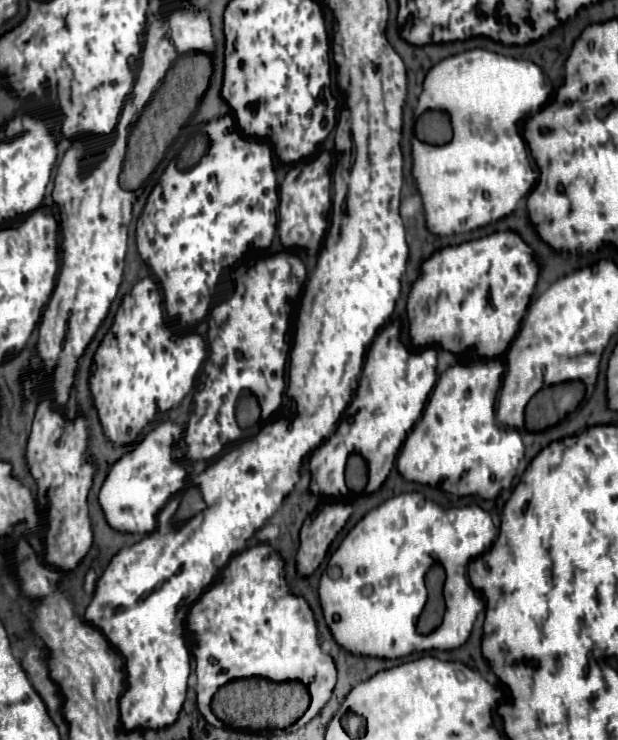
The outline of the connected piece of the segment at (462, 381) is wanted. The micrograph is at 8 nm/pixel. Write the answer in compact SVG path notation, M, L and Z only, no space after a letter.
M482 359L482 361L470 361L466 365L456 363L440 375L420 421L406 437L398 457L398 471L406 479L422 485L440 485L442 491L446 491L452 499L460 499L464 495L494 499L500 491L512 487L512 479L516 477L518 463L524 457L524 443L516 429L502 427L494 415L496 395L502 385L504 369L506 365L502 359L490 359L490 361Z

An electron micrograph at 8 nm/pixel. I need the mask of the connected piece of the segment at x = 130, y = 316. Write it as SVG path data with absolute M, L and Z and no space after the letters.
M144 277L142 281L138 281L130 289L130 293L124 295L112 327L108 329L108 333L104 335L94 353L96 369L90 377L90 391L106 437L114 445L132 443L140 435L140 431L154 419L154 415L158 413L158 405L162 405L164 413L168 409L175 408L188 395L194 387L196 373L204 363L204 359L206 359L206 343L202 335L190 333L184 337L172 337L172 333L168 331L162 313L162 295L156 279Z

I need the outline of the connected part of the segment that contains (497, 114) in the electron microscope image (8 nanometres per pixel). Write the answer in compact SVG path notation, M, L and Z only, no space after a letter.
M472 49L446 57L428 71L414 115L418 118L429 109L444 109L450 113L454 127L454 137L448 145L426 145L416 138L412 139L414 157L412 173L424 201L426 225L432 233L436 235L466 233L486 225L488 221L498 221L510 215L516 209L516 203L532 191L538 173L530 163L528 147L520 135L518 123L524 117L538 113L552 95L552 91L554 83L536 63L504 57L500 53L486 49Z

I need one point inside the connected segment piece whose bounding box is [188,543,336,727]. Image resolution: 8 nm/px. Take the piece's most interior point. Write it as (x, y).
(249, 623)

